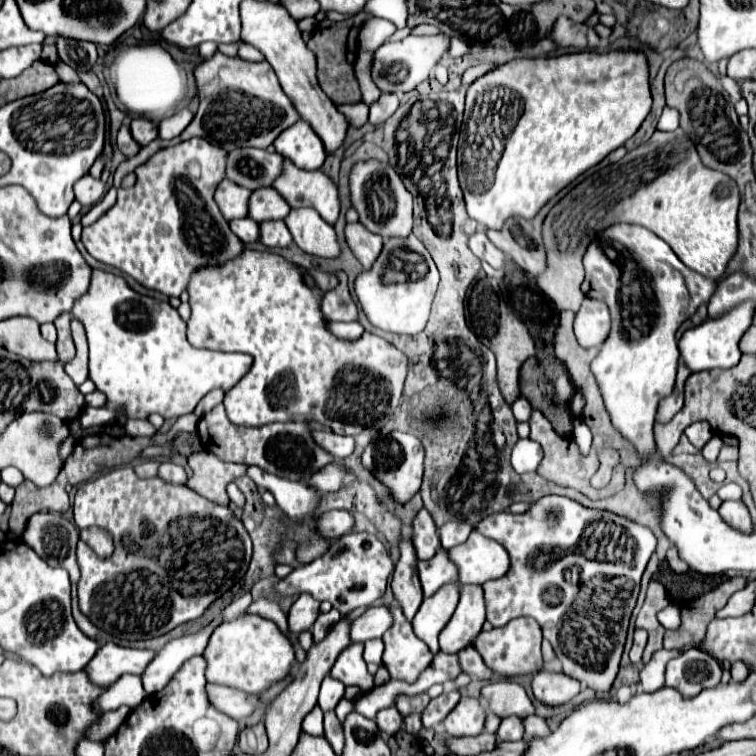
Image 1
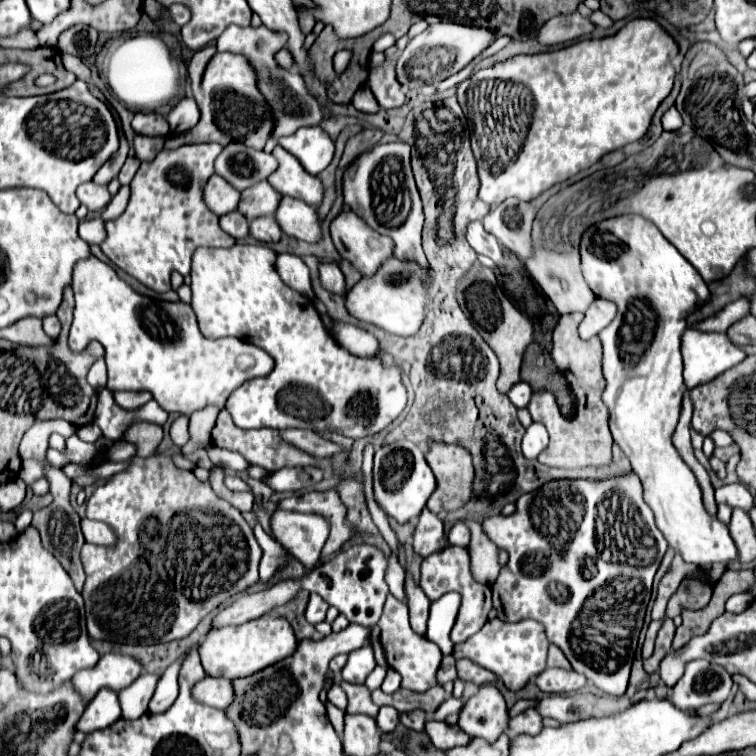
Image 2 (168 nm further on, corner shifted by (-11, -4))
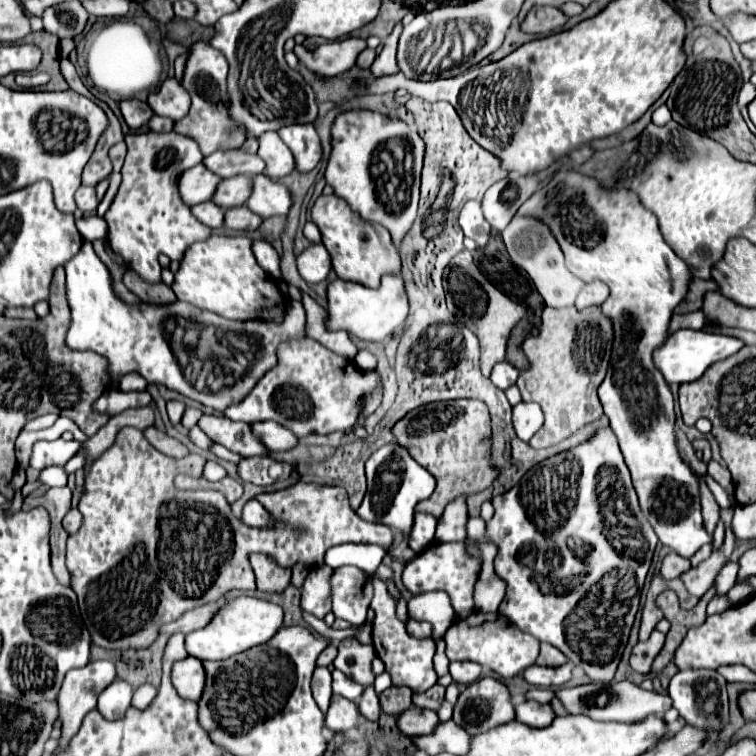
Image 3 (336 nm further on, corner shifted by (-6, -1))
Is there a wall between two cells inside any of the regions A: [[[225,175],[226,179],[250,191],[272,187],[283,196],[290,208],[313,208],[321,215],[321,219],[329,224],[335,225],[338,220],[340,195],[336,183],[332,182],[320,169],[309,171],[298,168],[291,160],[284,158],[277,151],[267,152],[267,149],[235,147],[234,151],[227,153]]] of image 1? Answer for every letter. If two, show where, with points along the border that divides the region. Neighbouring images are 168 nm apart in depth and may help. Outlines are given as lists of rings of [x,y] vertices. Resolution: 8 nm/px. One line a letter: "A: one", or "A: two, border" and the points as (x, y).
A: two, border (284, 158), (282, 169), (270, 184), (271, 186)

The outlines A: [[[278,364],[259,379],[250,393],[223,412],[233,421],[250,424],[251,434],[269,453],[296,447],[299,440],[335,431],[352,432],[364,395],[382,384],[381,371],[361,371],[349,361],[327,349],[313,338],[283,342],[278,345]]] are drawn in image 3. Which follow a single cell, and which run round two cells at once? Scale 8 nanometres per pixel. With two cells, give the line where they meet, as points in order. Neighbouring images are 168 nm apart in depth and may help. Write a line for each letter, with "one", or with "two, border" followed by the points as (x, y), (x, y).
A: two, border (250, 424), (255, 421), (274, 420), (288, 428), (298, 440)

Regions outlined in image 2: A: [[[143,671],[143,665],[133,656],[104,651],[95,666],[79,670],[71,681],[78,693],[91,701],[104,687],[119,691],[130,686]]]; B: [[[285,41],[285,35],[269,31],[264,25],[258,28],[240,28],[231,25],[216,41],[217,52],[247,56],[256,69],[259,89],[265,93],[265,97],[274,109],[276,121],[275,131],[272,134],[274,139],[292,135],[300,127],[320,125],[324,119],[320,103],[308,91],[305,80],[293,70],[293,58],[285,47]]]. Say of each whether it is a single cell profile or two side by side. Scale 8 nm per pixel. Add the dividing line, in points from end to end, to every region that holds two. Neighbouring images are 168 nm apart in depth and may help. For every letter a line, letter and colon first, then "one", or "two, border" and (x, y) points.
A: one
B: two, border (285, 47), (282, 47), (274, 55), (274, 58), (283, 69), (292, 70)

